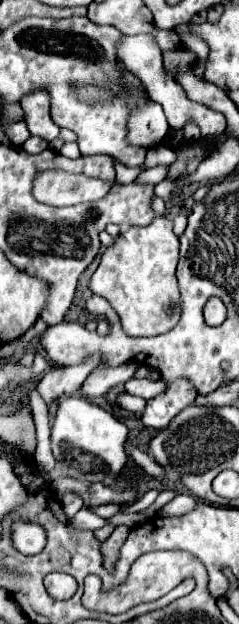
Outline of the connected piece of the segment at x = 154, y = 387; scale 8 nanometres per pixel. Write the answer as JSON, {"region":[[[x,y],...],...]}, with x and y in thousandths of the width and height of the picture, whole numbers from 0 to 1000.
{"region":[[[531,609],[523,615],[523,625],[531,631],[556,631],[556,635],[590,635],[590,638],[649,638],[665,631],[690,628],[690,612],[682,609]]]}

